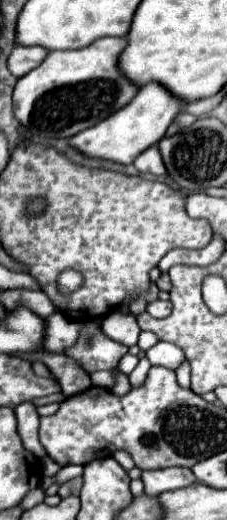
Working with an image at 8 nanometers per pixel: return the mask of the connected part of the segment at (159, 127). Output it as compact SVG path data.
M151 82L143 86L135 94L135 98L125 108L121 108L121 112L115 112L113 116L109 116L109 120L103 120L101 124L95 124L93 128L79 132L77 136L71 136L69 144L89 158L111 160L119 164L133 164L133 160L143 150L157 144L165 136L169 124L175 120L179 110L181 110L181 102L175 96L171 96L163 86Z

